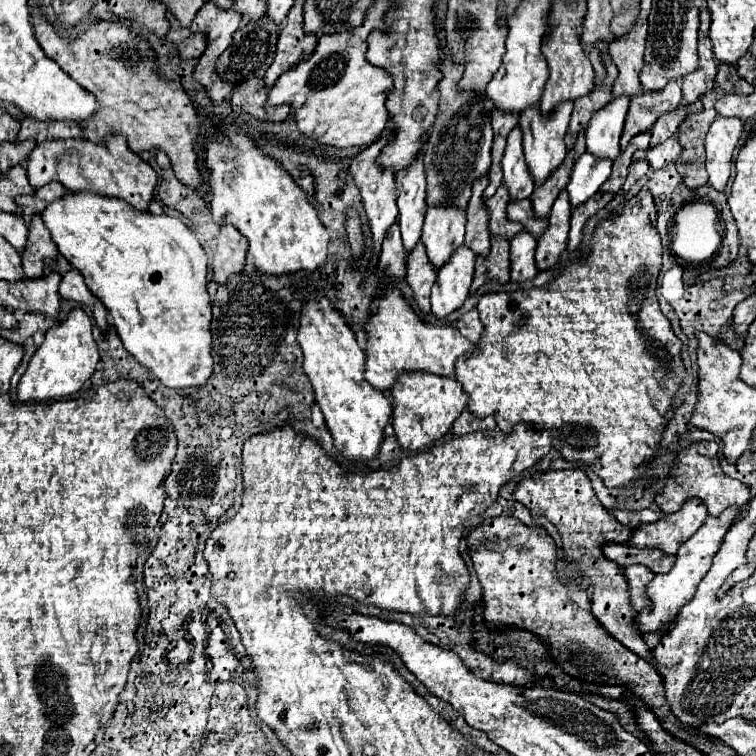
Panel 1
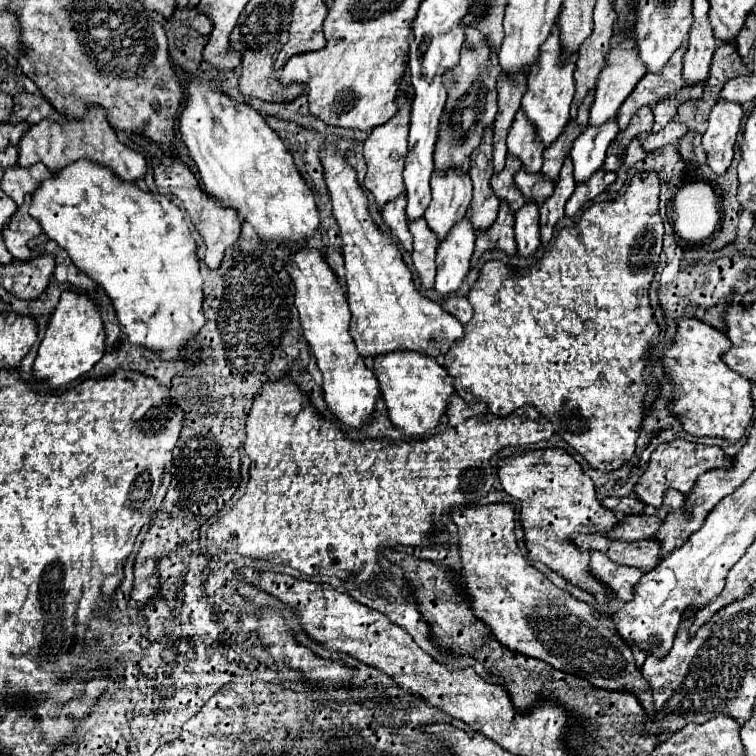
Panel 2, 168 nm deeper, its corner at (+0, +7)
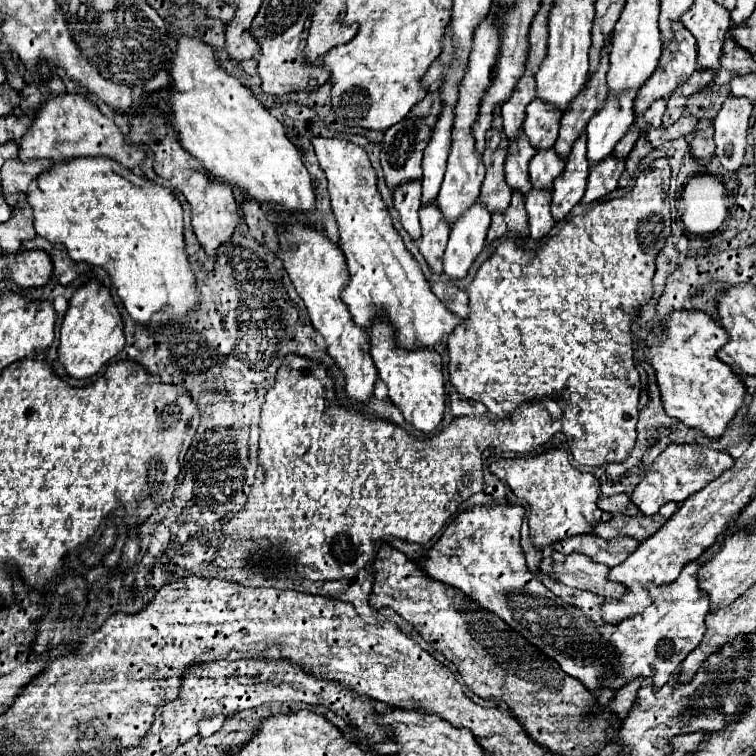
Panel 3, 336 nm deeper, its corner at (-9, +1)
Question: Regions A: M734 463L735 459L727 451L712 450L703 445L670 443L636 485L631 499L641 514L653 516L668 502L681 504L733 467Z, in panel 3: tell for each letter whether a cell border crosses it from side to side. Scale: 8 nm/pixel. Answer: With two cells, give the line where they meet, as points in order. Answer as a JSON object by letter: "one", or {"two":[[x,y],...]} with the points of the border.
{"A":"one"}

